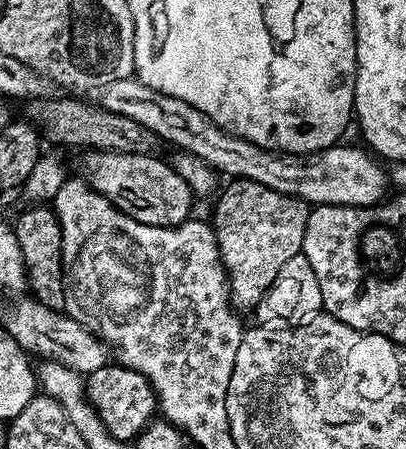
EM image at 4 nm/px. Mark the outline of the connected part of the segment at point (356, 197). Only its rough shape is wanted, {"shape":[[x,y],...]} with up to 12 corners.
{"shape":[[135,77],[98,103],[221,176],[309,205],[372,207],[389,176],[363,146],[268,151]]}

